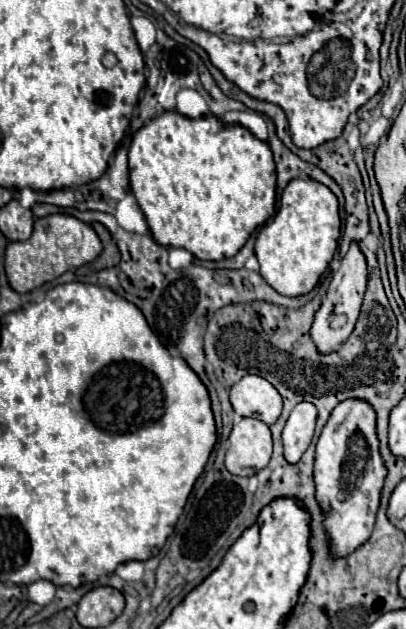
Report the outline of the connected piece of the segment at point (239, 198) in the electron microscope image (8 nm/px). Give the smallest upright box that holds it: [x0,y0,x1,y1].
[129,111,275,261]

